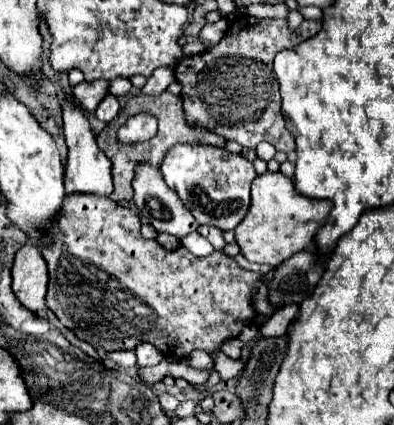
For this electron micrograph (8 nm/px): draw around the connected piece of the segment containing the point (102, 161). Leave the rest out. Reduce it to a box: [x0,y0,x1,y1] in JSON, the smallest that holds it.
[64,103,114,195]

